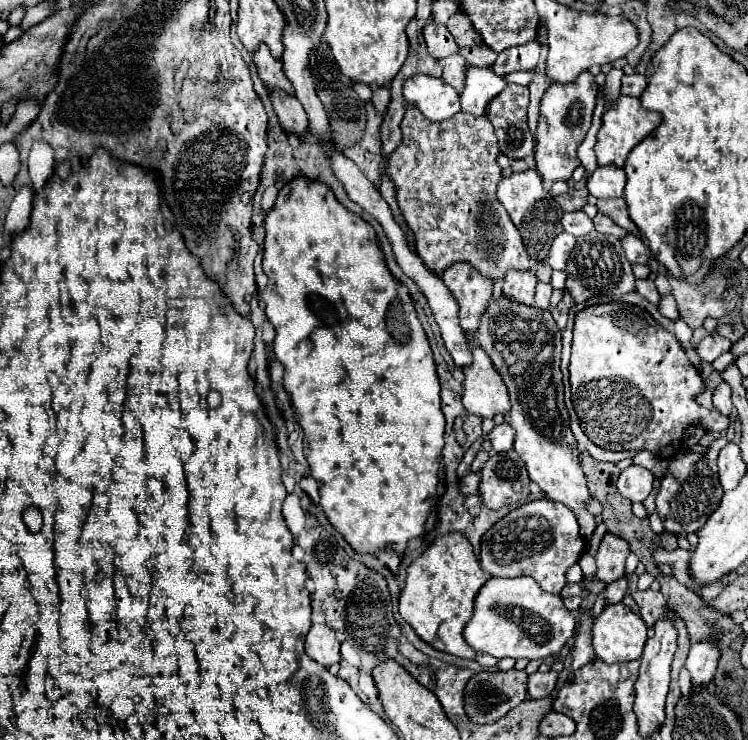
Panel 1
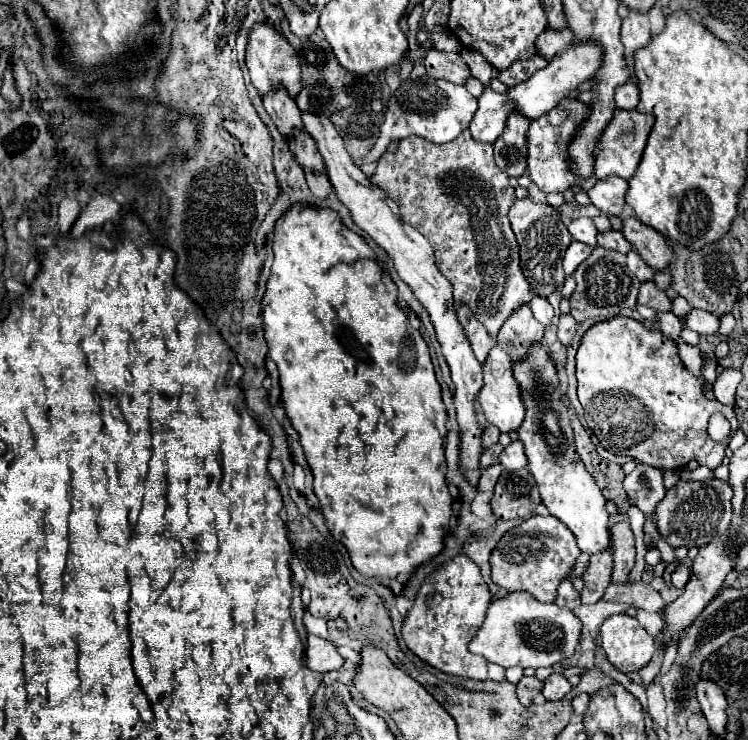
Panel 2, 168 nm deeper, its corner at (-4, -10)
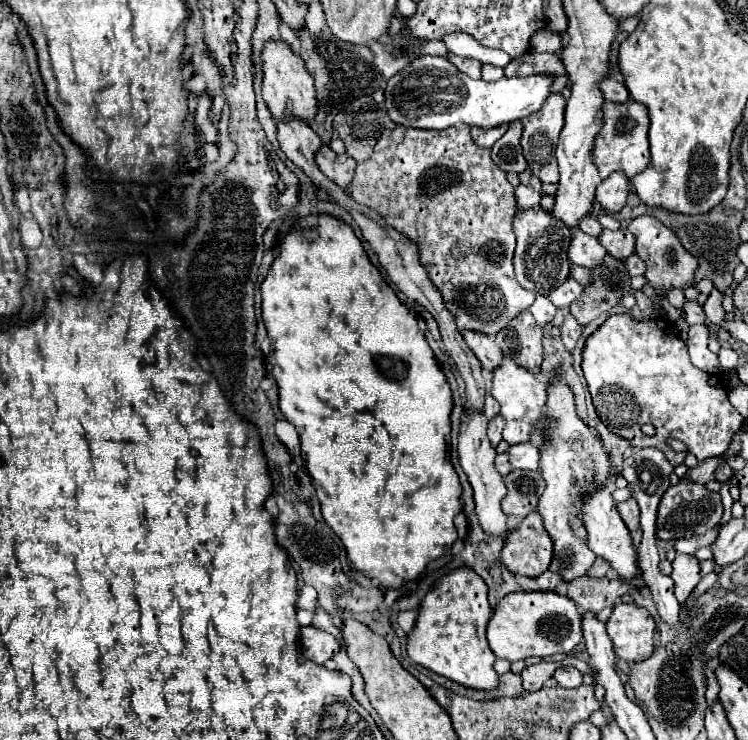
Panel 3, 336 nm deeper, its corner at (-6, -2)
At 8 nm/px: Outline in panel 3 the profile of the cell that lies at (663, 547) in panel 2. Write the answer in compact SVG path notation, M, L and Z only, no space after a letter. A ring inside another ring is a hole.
M677 553L673 561L673 573L671 579L675 581L675 597L679 603L685 603L689 593L699 583L699 561L693 555L681 555Z

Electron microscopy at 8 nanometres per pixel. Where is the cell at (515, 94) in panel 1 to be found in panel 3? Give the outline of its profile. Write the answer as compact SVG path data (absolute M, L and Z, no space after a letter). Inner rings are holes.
M511 121L507 133L491 147L491 157L493 161L507 173L515 171L515 173L523 173L527 167L527 161L523 157L521 151L521 131L523 131L523 123L521 121Z

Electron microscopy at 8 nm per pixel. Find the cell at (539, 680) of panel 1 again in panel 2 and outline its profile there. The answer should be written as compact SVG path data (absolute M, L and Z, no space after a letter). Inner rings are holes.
M553 673L547 681L545 681L545 687L543 687L543 695L545 699L549 701L559 701L563 699L569 691L571 691L571 683L567 681L567 677L563 673Z

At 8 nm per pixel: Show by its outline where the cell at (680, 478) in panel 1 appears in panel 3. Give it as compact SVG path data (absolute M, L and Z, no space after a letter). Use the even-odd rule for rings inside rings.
M683 477L677 485L671 485L665 491L665 495L659 503L659 515L657 515L659 539L663 539L663 541L681 539L687 531L693 535L703 535L703 533L715 529L721 523L721 517L723 517L721 495L717 491L709 491L705 485L691 481L689 477Z

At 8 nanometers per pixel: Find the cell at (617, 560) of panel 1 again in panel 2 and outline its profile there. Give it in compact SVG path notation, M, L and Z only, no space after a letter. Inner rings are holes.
M619 521L611 527L613 541L611 541L611 551L613 551L613 577L611 581L623 583L633 565L635 565L635 537L629 527L629 521Z

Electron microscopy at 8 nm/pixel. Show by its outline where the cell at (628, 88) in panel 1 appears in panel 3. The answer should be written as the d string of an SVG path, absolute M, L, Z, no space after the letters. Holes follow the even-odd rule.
M609 77L601 83L601 89L603 89L603 95L605 95L607 101L615 101L615 103L629 101L629 91L627 91L623 81L617 81L617 79Z

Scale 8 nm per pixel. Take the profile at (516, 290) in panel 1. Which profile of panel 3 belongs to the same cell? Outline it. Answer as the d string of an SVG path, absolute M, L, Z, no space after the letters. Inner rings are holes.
M523 311L517 315L509 327L497 333L495 337L497 345L501 347L503 355L509 355L515 359L521 367L525 367L531 373L539 373L543 363L543 331L535 323L533 315L529 311Z

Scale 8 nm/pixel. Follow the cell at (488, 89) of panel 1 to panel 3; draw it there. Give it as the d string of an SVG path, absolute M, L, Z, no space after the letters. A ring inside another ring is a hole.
M507 123L491 127L491 129L481 129L481 127L471 127L471 137L477 145L481 147L493 147L493 143L507 131Z

